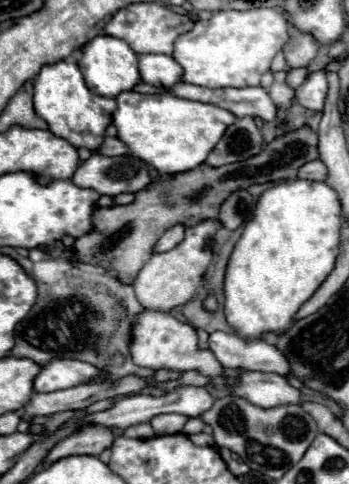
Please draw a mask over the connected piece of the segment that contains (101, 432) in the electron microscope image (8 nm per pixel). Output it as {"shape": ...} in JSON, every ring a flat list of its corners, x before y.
{"shape":[[82,424,76,428,70,436,60,440,50,452,48,452,48,464,74,454,90,454,98,456,102,450,110,448,114,442,114,430,102,424]]}

